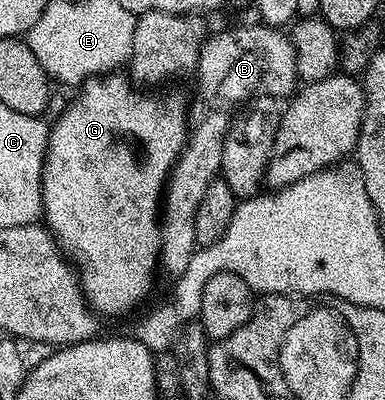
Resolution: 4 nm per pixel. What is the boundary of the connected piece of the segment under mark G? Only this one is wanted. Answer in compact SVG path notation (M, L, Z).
M115 70L109 74L94 76L86 80L77 89L74 101L58 116L58 121L50 124L50 145L46 147L46 157L42 167L42 215L45 227L50 229L51 236L68 253L69 259L76 265L78 279L86 302L95 312L106 316L118 316L121 312L130 312L154 288L154 271L159 271L162 255L162 225L160 223L160 205L164 200L166 181L180 154L186 148L188 124L186 128L186 104L178 96L149 96L149 91L133 92L130 89L132 80L129 75Z

